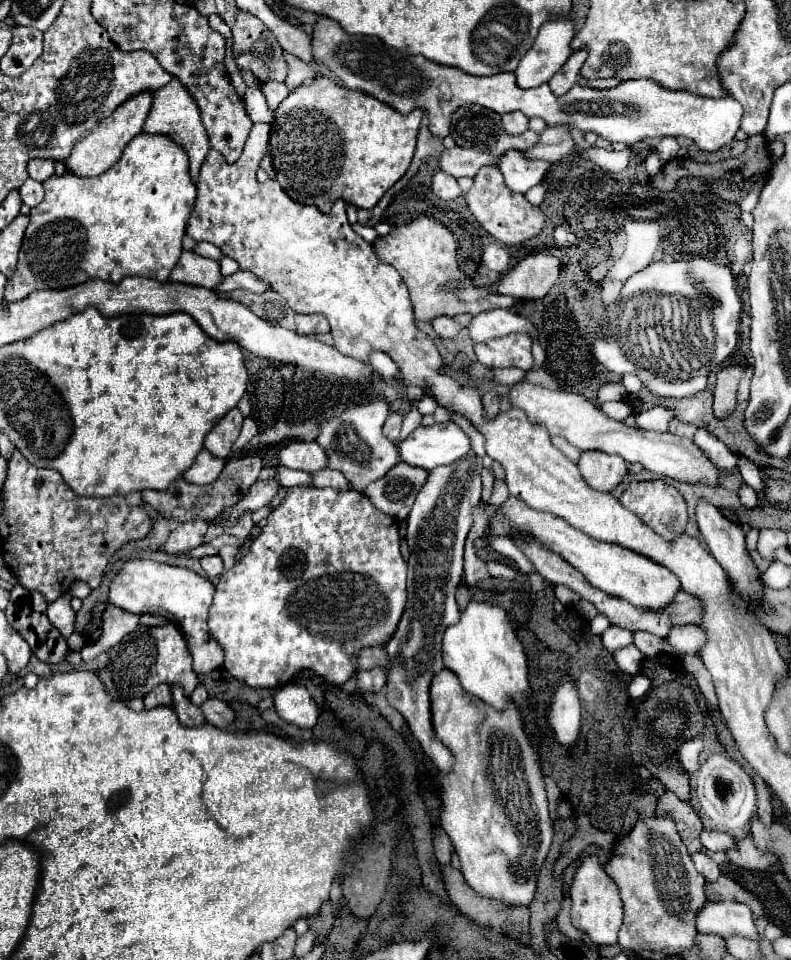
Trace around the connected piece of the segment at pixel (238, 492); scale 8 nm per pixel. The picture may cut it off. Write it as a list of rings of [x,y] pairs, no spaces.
[[[243,456],[243,458],[231,458],[225,466],[225,470],[221,472],[221,476],[213,482],[213,484],[205,484],[205,486],[197,486],[197,484],[189,484],[183,478],[177,478],[169,490],[165,492],[157,492],[157,490],[145,490],[141,492],[141,500],[145,504],[149,504],[153,510],[157,510],[163,518],[173,520],[173,522],[189,522],[189,520],[211,520],[217,514],[221,514],[221,510],[227,510],[229,506],[233,506],[233,502],[239,502],[249,486],[257,480],[259,472],[263,468],[263,460],[259,456]]]

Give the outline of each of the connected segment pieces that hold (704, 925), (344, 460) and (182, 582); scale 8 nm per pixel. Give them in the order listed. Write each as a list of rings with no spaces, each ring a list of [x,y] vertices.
[[[707,900],[695,918],[697,932],[727,936],[727,934],[741,934],[751,940],[757,940],[757,930],[751,918],[751,910],[733,900],[711,902]]]
[[[383,400],[353,406],[347,412],[343,412],[339,418],[325,422],[317,438],[317,442],[325,446],[329,454],[329,468],[341,470],[349,478],[351,488],[357,492],[363,492],[371,482],[383,478],[399,462],[399,452],[395,444],[389,438],[385,438],[381,432],[387,416],[389,416],[389,408]]]
[[[129,560],[111,582],[109,604],[135,614],[159,614],[177,624],[185,634],[195,674],[207,674],[223,666],[223,650],[207,632],[207,612],[213,602],[213,594],[215,586],[211,580],[195,574],[193,570],[153,560]]]

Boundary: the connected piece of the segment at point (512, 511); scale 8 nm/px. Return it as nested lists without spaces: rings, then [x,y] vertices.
[[[510,495],[499,506],[499,510],[497,510],[495,518],[491,520],[487,532],[489,532],[489,536],[505,536],[505,538],[513,538],[513,534],[515,536],[531,534],[547,550],[559,554],[565,562],[569,562],[575,570],[579,570],[587,578],[589,584],[603,590],[605,594],[623,598],[623,600],[631,602],[637,608],[661,610],[679,592],[677,576],[673,572],[665,570],[663,566],[657,566],[649,558],[641,556],[641,554],[635,554],[633,550],[621,548],[617,544],[607,544],[607,542],[595,540],[589,534],[585,534],[583,530],[573,528],[571,524],[567,524],[563,518],[559,518],[555,514],[535,510],[535,508],[527,506],[523,500],[519,500],[515,496]]]

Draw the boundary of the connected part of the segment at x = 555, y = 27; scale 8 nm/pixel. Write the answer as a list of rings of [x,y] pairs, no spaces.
[[[567,18],[545,22],[535,38],[535,44],[521,58],[515,78],[519,88],[537,88],[561,70],[567,58],[573,54],[573,22]]]

